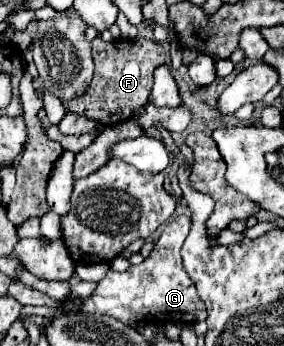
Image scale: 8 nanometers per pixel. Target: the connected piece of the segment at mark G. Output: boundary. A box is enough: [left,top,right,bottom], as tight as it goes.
[80,215,208,325]

